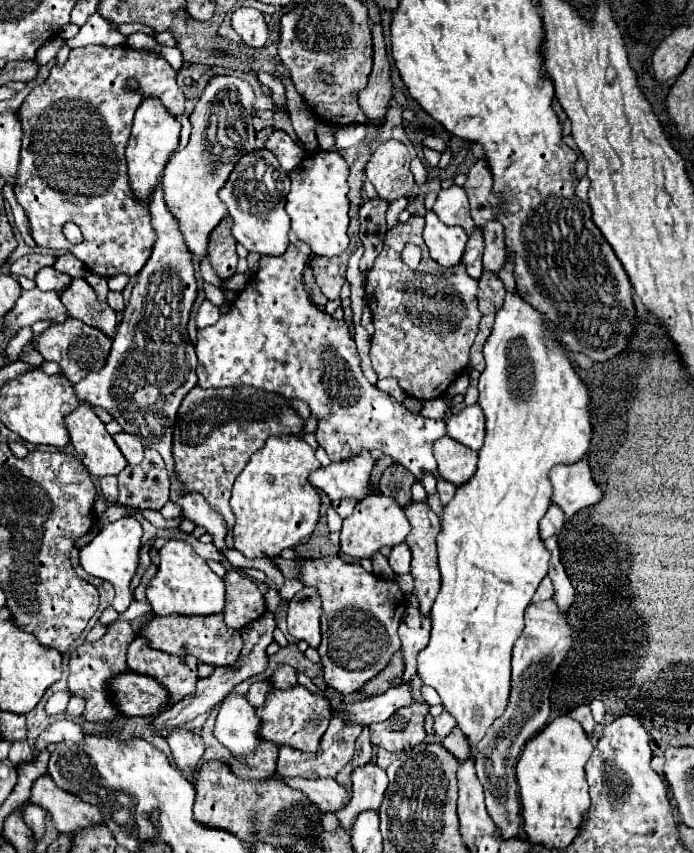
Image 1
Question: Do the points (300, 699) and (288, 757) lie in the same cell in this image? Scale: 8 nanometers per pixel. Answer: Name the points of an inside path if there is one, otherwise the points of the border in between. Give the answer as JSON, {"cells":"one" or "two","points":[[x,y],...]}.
{"cells":"two","points":[[280,747],[287,745],[305,752],[316,752],[319,749],[323,734],[325,734],[331,723],[334,712]]}

